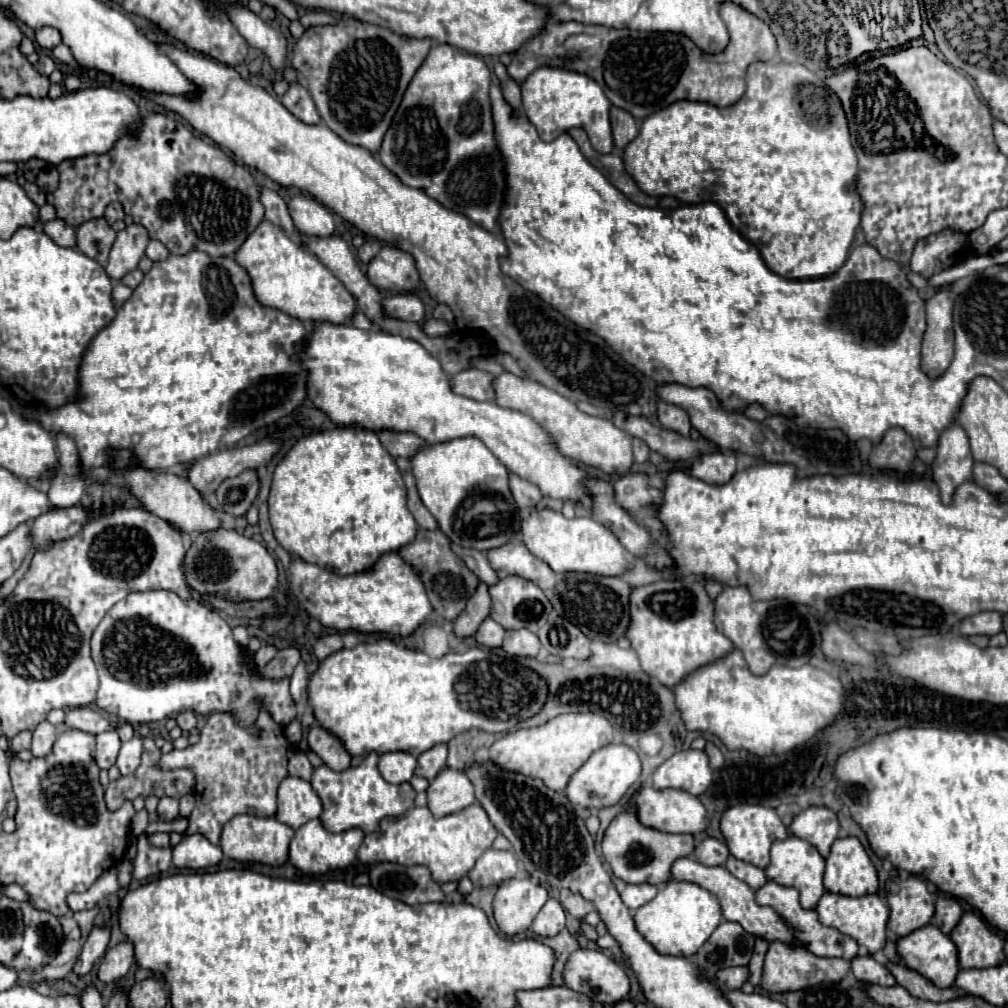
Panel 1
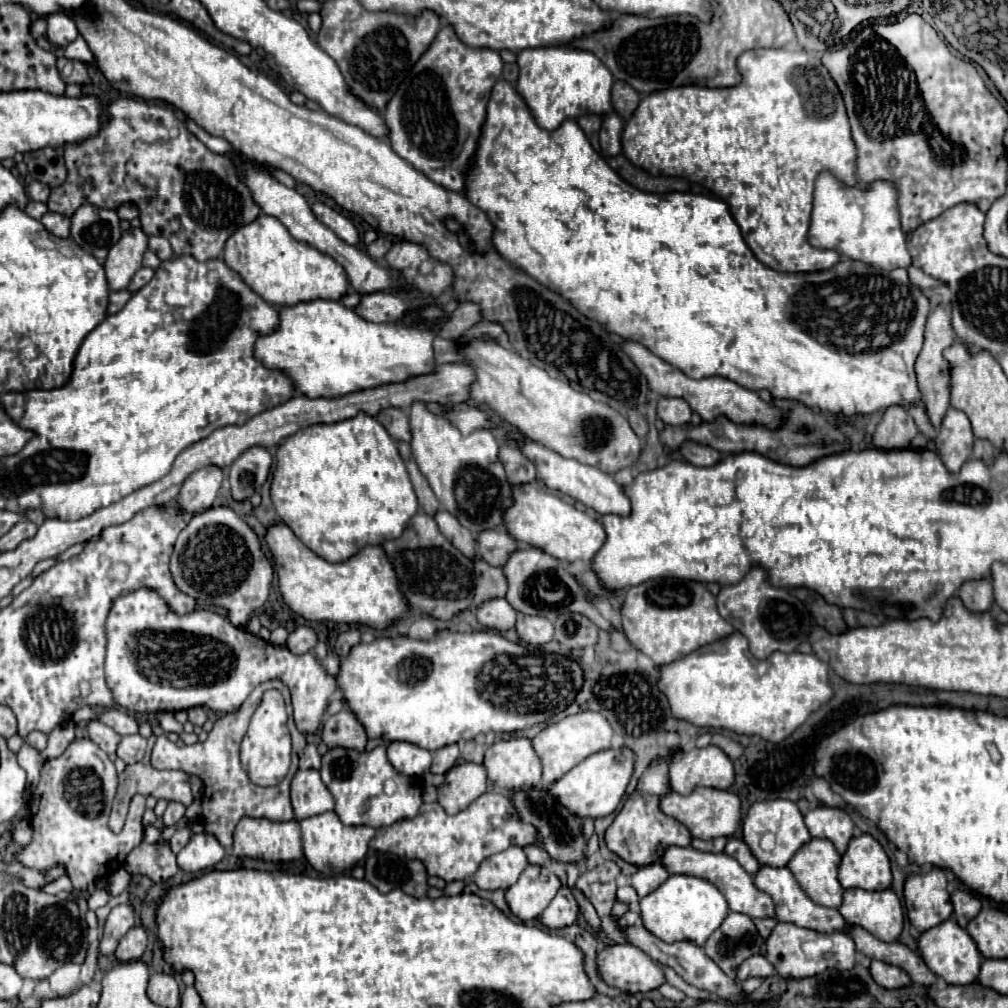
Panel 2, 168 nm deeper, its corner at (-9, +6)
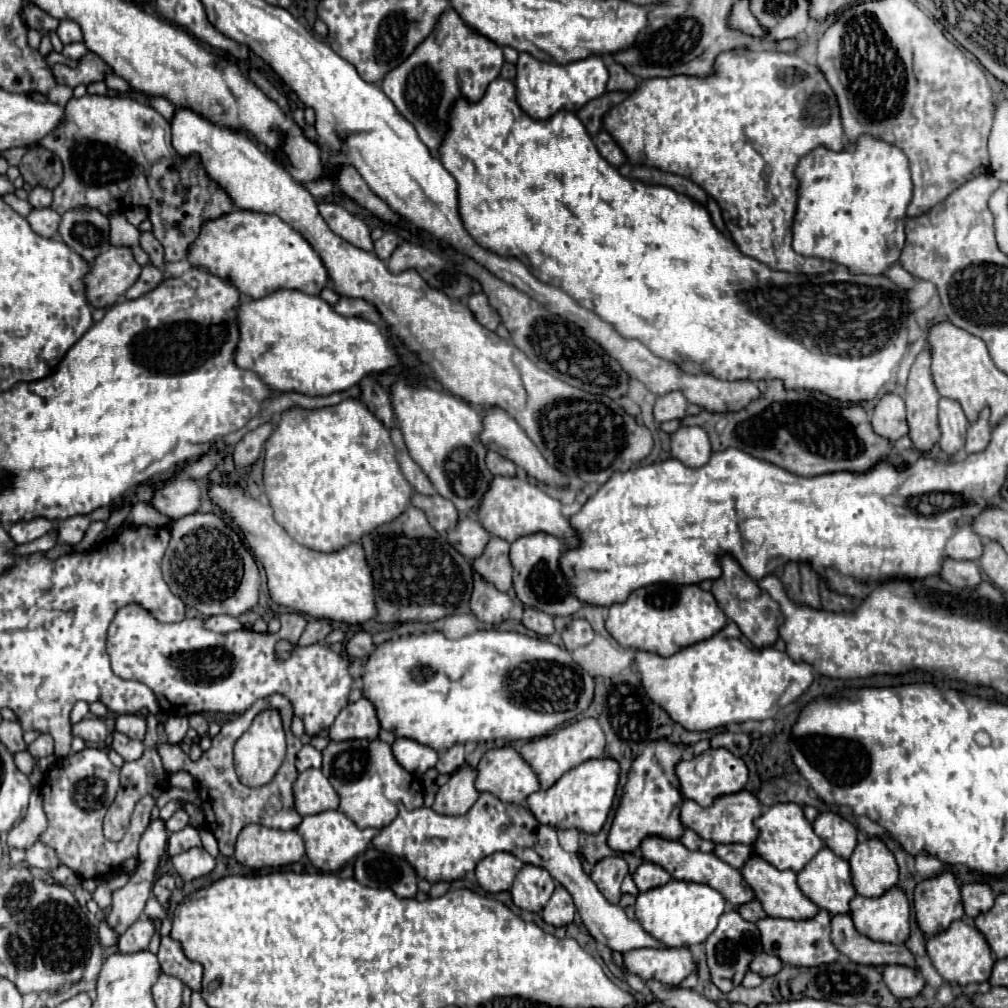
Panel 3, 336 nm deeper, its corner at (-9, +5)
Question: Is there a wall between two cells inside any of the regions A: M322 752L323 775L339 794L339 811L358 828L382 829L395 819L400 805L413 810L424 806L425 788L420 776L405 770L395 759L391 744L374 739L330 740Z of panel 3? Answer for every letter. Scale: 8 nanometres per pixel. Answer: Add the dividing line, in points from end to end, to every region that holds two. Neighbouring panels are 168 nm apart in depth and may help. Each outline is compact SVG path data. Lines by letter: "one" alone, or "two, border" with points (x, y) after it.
A: one

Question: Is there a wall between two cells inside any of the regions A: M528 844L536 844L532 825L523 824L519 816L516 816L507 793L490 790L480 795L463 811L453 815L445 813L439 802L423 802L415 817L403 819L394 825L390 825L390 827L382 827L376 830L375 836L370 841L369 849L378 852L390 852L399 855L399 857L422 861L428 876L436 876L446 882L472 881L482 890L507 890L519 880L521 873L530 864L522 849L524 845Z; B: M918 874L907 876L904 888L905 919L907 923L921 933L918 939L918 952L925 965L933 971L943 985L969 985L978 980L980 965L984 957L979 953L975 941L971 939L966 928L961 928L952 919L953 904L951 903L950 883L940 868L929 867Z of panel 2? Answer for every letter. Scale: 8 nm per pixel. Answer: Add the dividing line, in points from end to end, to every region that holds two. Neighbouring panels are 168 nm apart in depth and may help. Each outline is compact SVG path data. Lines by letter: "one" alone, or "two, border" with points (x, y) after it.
A: two, border (522, 847), (517, 844), (511, 844), (502, 850), (490, 854), (476, 869), (471, 880)
B: two, border (951, 918), (946, 918), (921, 933)

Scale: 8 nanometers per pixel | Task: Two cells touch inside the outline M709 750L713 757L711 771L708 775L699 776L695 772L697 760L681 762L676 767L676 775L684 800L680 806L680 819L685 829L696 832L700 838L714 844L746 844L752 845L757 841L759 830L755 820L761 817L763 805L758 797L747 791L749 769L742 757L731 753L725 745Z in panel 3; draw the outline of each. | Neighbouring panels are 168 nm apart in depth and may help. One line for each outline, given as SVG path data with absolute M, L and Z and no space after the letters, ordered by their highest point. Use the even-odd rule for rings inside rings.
M725 745L716 748L717 750L713 749L709 750L713 761L708 775L699 776L699 774L696 774L695 764L697 764L697 760L690 760L689 757L687 757L687 762L681 762L676 767L676 775L678 776L682 796L684 799L694 800L701 807L712 806L715 798L719 798L719 796L740 792L745 789L749 779L749 769L747 769L746 762L742 760L742 757L731 753Z
M743 789L735 794L715 798L712 806L701 807L694 800L684 799L680 806L680 819L685 829L696 832L700 838L714 844L746 844L752 845L757 841L759 830L755 820L761 817L763 805L751 791Z

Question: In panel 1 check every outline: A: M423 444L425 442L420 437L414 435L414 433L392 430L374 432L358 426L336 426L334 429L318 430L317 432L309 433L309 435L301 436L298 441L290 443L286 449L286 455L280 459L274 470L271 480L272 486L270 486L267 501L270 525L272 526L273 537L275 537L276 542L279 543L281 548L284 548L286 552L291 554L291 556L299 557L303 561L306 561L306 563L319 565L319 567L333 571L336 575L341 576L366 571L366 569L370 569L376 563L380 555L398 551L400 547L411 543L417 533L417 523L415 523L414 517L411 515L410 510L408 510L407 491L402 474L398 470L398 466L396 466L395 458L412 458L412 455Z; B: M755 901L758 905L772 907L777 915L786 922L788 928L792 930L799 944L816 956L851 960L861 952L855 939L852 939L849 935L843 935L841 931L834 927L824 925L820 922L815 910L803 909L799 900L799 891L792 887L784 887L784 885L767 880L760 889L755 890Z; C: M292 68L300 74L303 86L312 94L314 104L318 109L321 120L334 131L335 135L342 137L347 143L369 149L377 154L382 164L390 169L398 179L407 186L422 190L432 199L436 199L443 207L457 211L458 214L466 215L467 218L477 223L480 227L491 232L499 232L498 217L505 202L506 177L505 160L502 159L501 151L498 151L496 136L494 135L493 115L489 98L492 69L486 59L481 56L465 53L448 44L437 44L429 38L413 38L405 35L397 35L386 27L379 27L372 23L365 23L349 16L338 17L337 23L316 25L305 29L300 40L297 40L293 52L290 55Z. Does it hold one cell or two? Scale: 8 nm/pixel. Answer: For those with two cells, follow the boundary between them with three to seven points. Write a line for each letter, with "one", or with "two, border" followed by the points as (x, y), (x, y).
A: two, border (377, 432), (376, 434), (381, 445), (394, 458)
B: one
C: two, border (434, 43), (407, 84), (381, 139), (377, 154)

